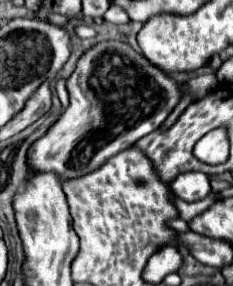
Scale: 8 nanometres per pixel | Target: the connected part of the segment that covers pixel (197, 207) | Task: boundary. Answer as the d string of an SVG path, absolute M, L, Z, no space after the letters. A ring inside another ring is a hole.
M211 193L209 197L205 197L205 199L201 199L201 201L195 201L195 203L187 203L187 201L181 201L181 199L173 197L173 199L171 199L171 203L177 207L177 211L179 211L179 217L181 217L181 219L191 221L191 219L193 219L193 217L197 217L199 213L203 213L209 205L213 205L213 203L215 203L215 195Z

